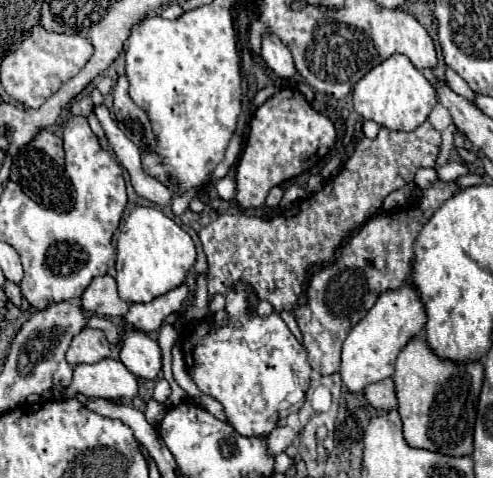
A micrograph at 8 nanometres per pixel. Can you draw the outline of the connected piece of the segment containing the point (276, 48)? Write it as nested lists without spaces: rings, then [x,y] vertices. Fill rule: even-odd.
[[[265,32],[263,34],[261,58],[281,78],[291,78],[295,74],[295,64],[293,64],[289,48],[273,32]]]

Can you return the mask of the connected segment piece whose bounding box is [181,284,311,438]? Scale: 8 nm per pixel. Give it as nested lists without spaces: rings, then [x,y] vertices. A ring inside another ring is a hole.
[[[237,284],[229,290],[225,310],[229,318],[227,326],[217,328],[203,322],[189,324],[181,332],[187,372],[201,392],[223,404],[229,424],[241,436],[267,436],[285,414],[299,412],[305,402],[311,372],[307,352],[277,312],[259,318],[247,310],[247,286]]]

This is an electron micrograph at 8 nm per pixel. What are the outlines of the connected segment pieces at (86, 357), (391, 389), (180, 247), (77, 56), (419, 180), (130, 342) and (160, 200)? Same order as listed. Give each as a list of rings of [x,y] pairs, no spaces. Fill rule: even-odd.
[[[83,328],[77,336],[73,336],[71,346],[67,350],[67,362],[71,366],[77,364],[95,364],[109,356],[109,342],[101,330]]]
[[[385,378],[381,382],[373,382],[365,388],[365,398],[373,408],[389,410],[397,406],[397,396],[395,396],[395,386],[391,378]]]
[[[139,206],[135,208],[129,218],[125,220],[119,238],[117,238],[117,286],[119,286],[119,296],[127,304],[141,304],[141,302],[151,302],[153,298],[173,290],[175,286],[183,284],[187,278],[189,268],[195,264],[195,244],[191,236],[167,214],[163,214],[157,206]]]
[[[35,26],[31,36],[19,42],[17,50],[7,52],[1,64],[3,88],[25,108],[39,108],[51,94],[55,94],[63,82],[73,78],[91,58],[93,46],[81,34],[65,34],[65,32],[47,32],[43,26]]]
[[[419,168],[415,174],[415,186],[419,190],[427,190],[437,182],[437,172],[435,168]]]
[[[123,330],[119,344],[119,360],[135,376],[153,380],[161,370],[161,348],[145,332]]]
[[[105,104],[95,106],[95,114],[97,114],[97,118],[99,118],[99,122],[101,122],[103,130],[105,130],[105,136],[107,136],[107,140],[109,140],[109,144],[111,144],[113,150],[115,150],[117,160],[119,160],[125,168],[129,168],[131,182],[133,182],[135,190],[137,190],[141,196],[147,196],[147,200],[151,200],[153,204],[159,204],[159,206],[161,206],[161,204],[167,204],[165,188],[161,186],[159,180],[155,180],[155,178],[151,178],[151,176],[147,176],[147,174],[143,172],[143,168],[141,168],[141,154],[139,154],[137,146],[117,128],[117,124],[113,122],[113,118],[111,118],[107,106],[105,106]],[[147,184],[149,184],[149,192],[145,190]],[[153,188],[157,190],[157,198],[153,198]]]

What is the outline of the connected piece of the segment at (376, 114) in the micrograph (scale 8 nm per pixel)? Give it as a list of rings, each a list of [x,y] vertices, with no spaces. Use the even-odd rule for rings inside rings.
[[[393,54],[371,72],[367,72],[353,88],[353,106],[365,118],[389,130],[411,132],[419,128],[435,106],[435,88],[425,74],[417,70],[403,54]]]

